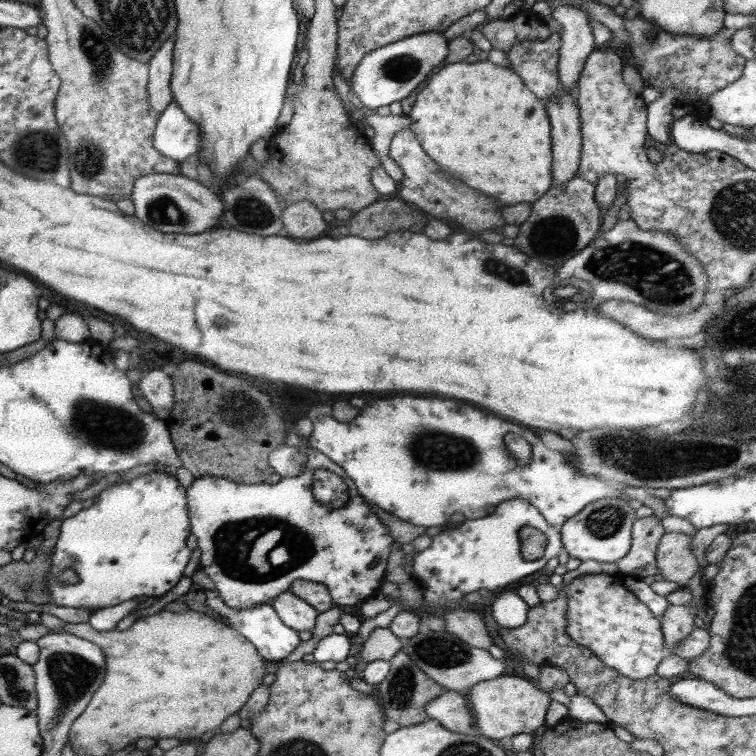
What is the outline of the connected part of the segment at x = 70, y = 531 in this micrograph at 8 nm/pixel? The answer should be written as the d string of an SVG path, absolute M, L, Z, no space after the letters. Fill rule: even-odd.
M153 471L129 482L120 483L120 486L101 491L100 498L95 500L92 506L64 519L60 527L51 558L52 566L47 574L53 602L66 608L98 610L116 606L138 596L162 597L183 577L184 568L193 551L186 546L186 538L190 533L187 488L182 486L175 476ZM65 568L75 570L78 582L63 583L58 579Z

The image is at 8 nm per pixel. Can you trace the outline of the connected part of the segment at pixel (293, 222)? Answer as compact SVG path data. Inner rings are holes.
M306 200L283 206L282 223L287 236L308 240L320 237L328 225L322 212Z

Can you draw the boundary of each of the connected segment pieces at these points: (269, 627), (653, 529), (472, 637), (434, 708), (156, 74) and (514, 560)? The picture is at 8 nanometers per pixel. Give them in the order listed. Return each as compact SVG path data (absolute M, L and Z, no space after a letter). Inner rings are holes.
M216 589L206 590L205 597L207 612L202 613L206 613L217 621L228 625L230 628L236 629L256 647L259 655L266 661L282 661L291 652L294 652L296 647L305 638L305 636L286 626L269 603L257 604L252 608L244 608L241 611L226 606Z
M653 514L636 519L631 533L632 544L628 554L613 565L618 575L621 577L633 575L641 579L659 575L655 554L661 536L666 533L660 518Z
M456 608L444 613L445 630L463 640L464 644L488 650L493 641L482 618L474 611Z
M444 690L442 695L426 705L425 712L429 718L439 720L444 728L454 733L470 735L470 732L474 732L472 716L464 702L465 698L460 694L464 692Z
M174 40L164 46L148 61L149 81L147 91L152 108L160 114L173 101L171 72L173 69Z
M527 500L499 502L494 514L474 520L466 519L457 526L433 536L430 546L418 551L413 559L412 575L423 589L424 603L438 610L448 609L448 602L456 602L464 594L480 588L496 592L510 584L521 583L521 580L530 578L532 573L544 568L550 558L558 557L564 551L559 527L548 524L540 511ZM522 526L535 528L546 535L547 547L542 558L524 560L519 539Z

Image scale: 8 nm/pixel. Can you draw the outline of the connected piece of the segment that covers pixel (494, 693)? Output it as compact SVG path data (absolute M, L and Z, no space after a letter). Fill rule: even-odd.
M502 674L496 679L477 683L467 692L470 696L470 704L472 704L472 710L474 710L474 716L476 716L476 726L478 726L476 732L482 737L500 743L508 741L509 738L516 734L535 734L538 728L546 725L544 719L551 703L550 696L540 691L535 682L525 676L506 676Z

